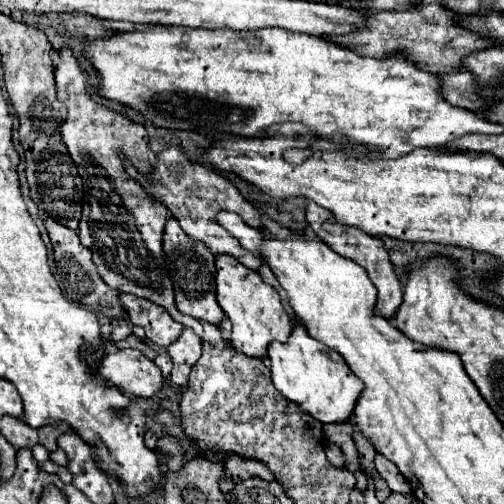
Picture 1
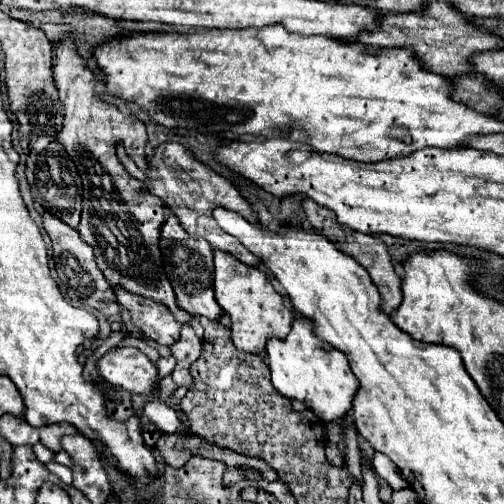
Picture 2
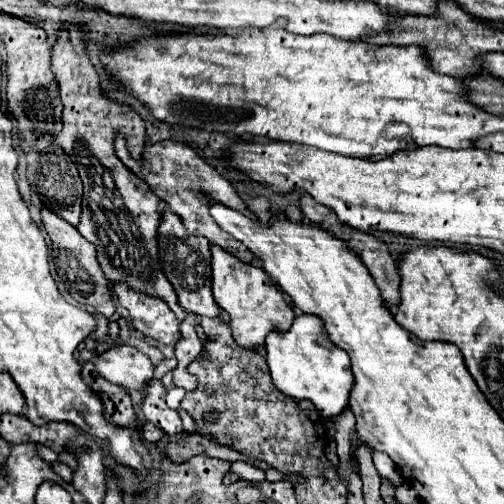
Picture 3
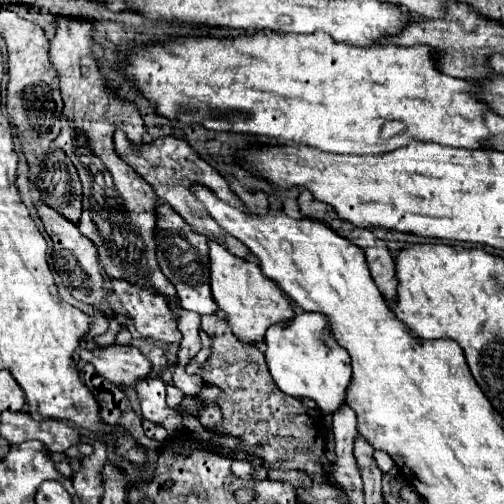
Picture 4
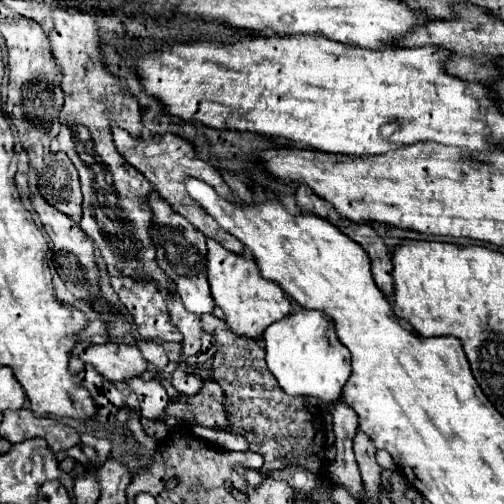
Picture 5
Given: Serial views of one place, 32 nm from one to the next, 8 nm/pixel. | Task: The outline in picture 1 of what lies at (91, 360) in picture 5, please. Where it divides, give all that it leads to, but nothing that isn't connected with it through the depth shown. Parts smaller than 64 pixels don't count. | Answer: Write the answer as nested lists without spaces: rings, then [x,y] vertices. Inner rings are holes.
[[[134,348],[104,354],[98,374],[132,396],[156,396],[162,386],[160,368]]]

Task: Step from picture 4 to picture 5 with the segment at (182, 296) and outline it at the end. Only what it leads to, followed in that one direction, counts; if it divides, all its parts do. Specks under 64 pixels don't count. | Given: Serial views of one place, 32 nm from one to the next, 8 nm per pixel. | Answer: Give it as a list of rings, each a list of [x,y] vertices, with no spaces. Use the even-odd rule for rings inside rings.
[[[152,190],[146,196],[146,204],[152,210],[152,226],[150,226],[150,236],[156,246],[156,258],[160,268],[168,274],[168,278],[176,284],[176,292],[180,294],[184,308],[194,312],[194,314],[206,314],[212,312],[214,300],[210,296],[208,280],[206,280],[206,236],[196,230],[188,220],[180,214],[176,214],[170,204],[166,204],[156,190]]]

